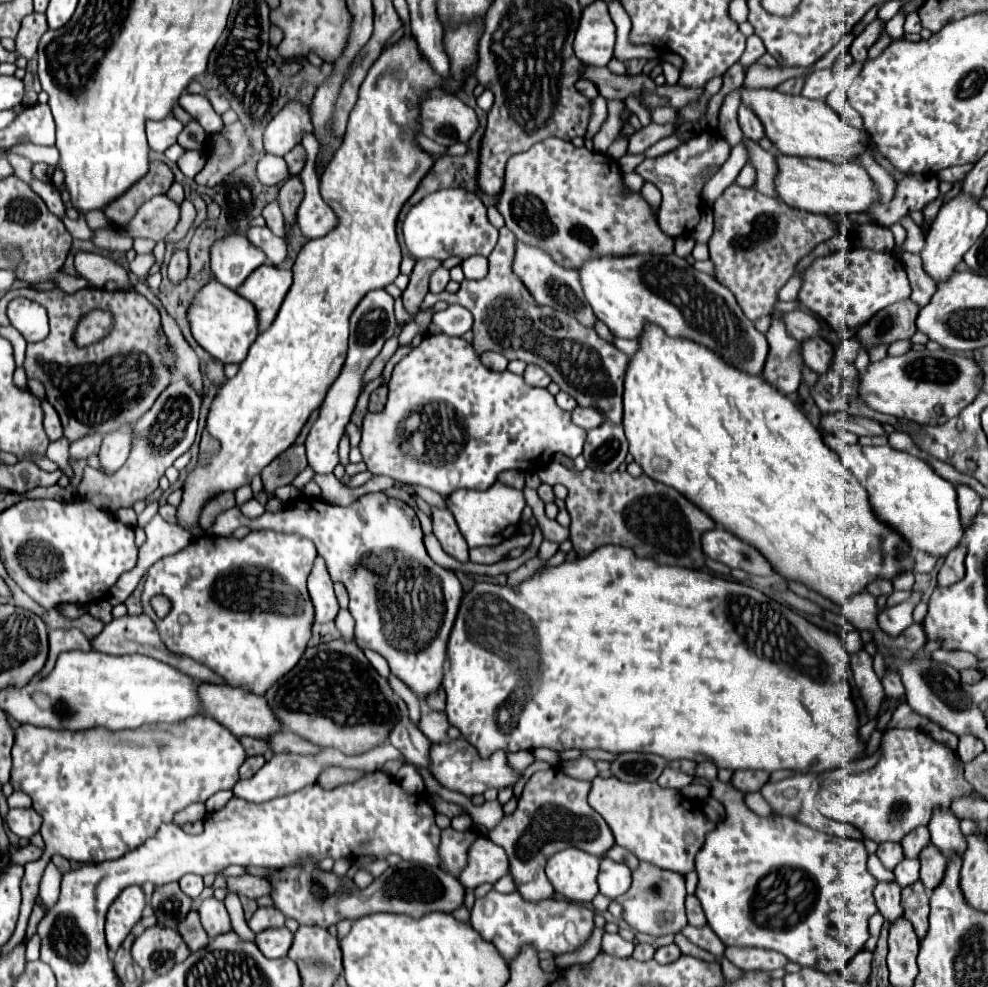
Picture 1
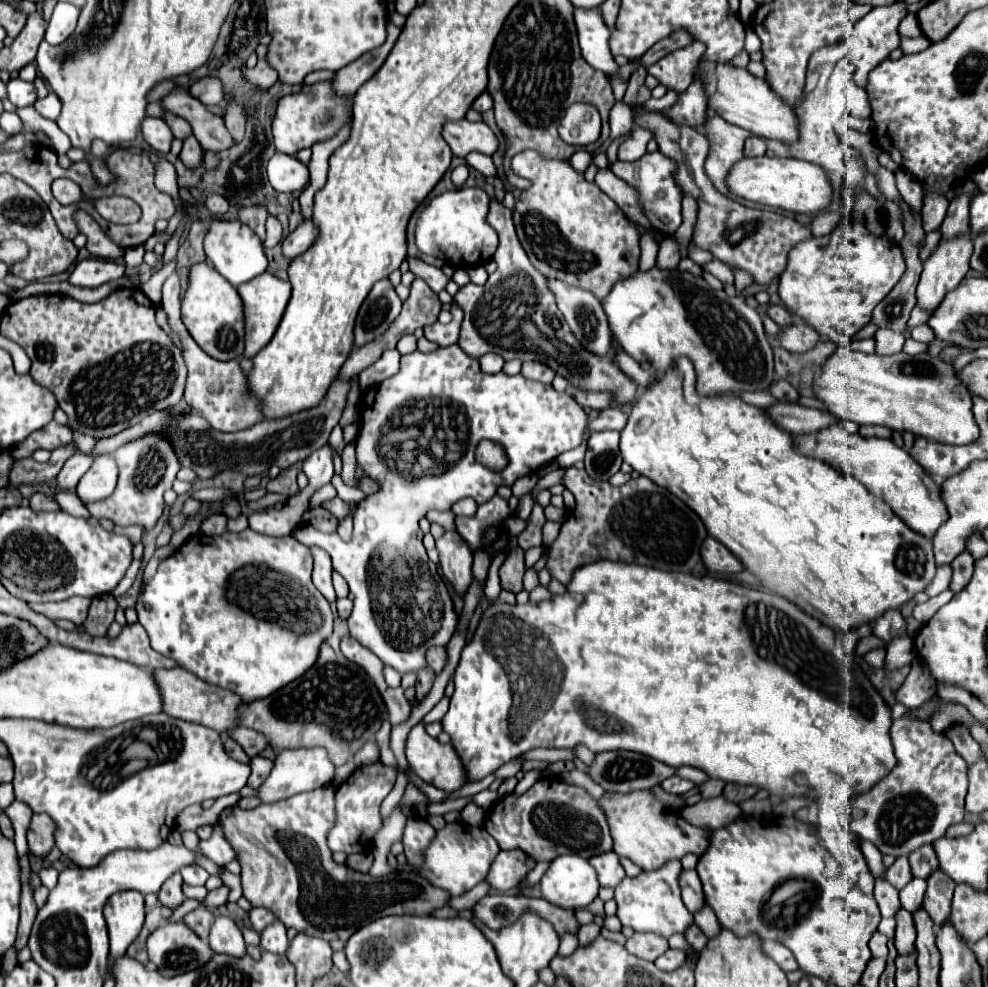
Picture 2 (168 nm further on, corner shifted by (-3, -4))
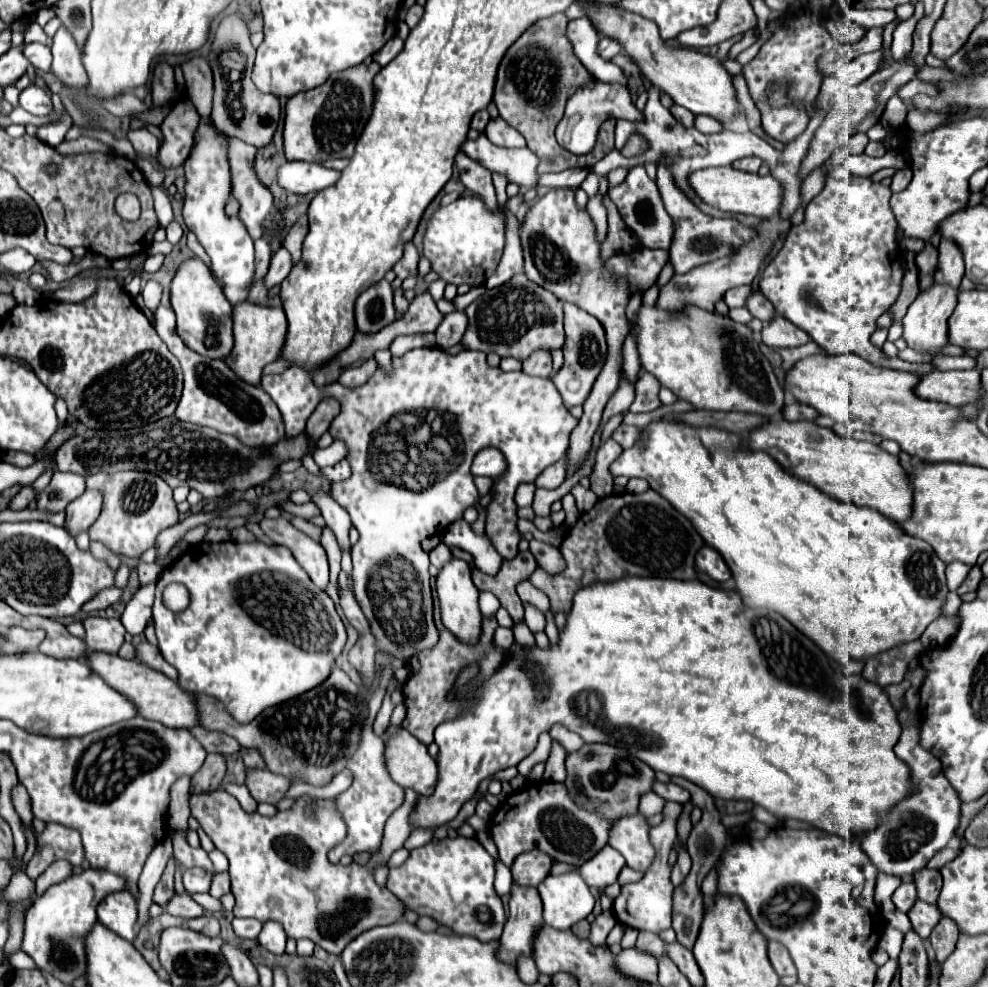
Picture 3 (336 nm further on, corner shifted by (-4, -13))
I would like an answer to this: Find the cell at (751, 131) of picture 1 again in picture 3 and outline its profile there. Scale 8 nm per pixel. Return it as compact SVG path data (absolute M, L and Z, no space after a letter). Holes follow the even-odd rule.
M744 157L744 159L736 161L736 163L732 163L732 167L736 167L736 169L740 169L740 171L752 171L752 173L756 173L760 169L760 165L762 165L760 157Z

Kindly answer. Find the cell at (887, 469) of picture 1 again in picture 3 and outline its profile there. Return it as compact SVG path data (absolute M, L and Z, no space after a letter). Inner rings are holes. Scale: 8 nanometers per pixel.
M772 419L748 437L748 447L770 453L784 471L790 471L794 477L812 483L836 499L878 509L894 523L904 523L912 517L912 475L908 475L896 455L884 451L876 443L848 439L810 421L790 423Z

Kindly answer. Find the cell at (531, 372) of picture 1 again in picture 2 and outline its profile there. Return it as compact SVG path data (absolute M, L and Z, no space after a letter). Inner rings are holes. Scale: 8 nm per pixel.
M523 362L521 374L525 378L533 378L533 380L539 380L539 382L551 382L553 376L555 376L555 372L541 362Z

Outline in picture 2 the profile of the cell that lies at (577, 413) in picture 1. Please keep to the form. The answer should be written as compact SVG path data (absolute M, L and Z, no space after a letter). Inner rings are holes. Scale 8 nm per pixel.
M605 408L589 424L589 428L591 428L591 432L597 432L597 430L617 430L617 432L621 432L625 428L625 422L627 422L627 412L623 412L619 408Z

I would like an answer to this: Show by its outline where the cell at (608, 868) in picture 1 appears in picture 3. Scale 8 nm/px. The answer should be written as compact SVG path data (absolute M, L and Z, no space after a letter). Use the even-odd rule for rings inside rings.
M606 845L600 851L600 855L592 857L588 863L584 863L580 867L580 875L584 877L584 881L590 887L604 889L604 887L616 883L624 865L626 865L624 857L618 851L614 851L610 845Z

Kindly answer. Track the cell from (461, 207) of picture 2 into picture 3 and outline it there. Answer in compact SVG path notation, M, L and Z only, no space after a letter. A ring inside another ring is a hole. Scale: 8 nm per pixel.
M460 197L440 207L428 221L424 257L446 283L480 285L496 269L504 249L504 215L492 215L480 197Z

